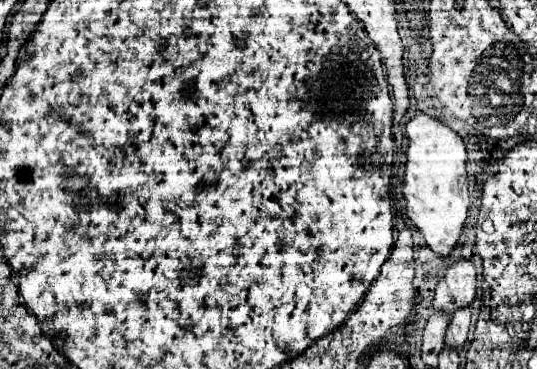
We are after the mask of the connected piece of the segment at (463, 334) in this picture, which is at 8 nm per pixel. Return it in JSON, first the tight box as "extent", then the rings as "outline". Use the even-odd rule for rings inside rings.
{"extent":[445,309,471,351],"outline":[[[459,309],[459,313],[455,313],[455,317],[451,317],[451,323],[449,323],[447,335],[445,335],[445,345],[449,349],[461,351],[461,347],[467,341],[469,321],[471,321],[471,311],[469,309]]]}

